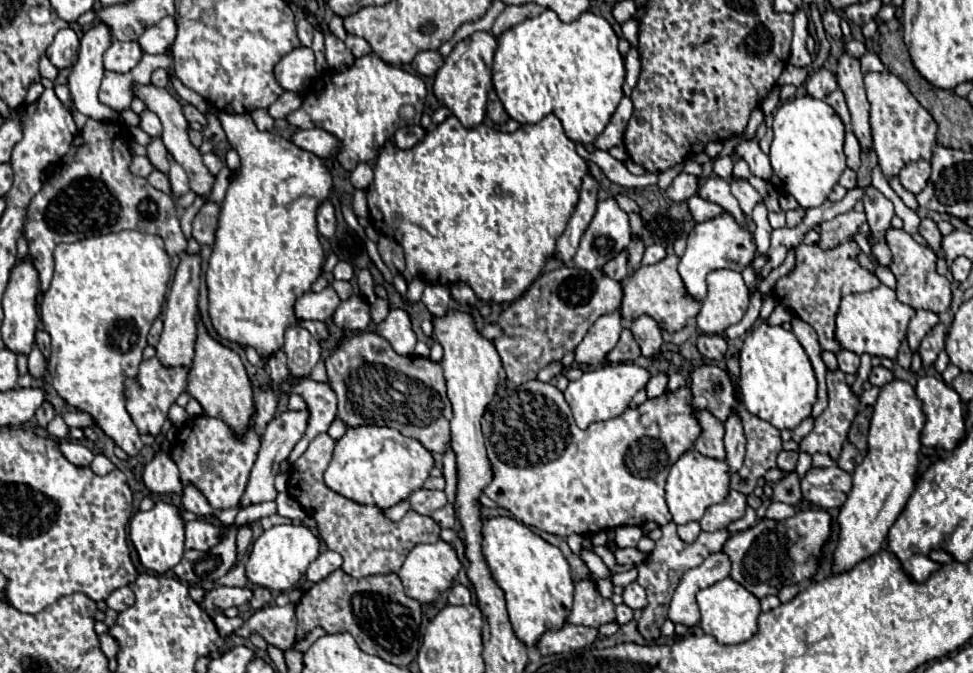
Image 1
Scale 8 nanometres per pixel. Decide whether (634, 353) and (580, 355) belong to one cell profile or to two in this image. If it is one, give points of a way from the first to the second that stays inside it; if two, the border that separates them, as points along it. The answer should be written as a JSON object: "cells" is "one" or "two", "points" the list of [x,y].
{"cells":"two","points":[[605,363],[606,356],[615,348],[615,345],[619,342],[622,330],[624,329],[625,325]]}

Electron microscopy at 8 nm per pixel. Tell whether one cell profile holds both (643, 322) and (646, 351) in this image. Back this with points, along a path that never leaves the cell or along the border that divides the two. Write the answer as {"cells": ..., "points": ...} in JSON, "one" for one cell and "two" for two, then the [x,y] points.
{"cells":"one","points":[[649,337]]}

